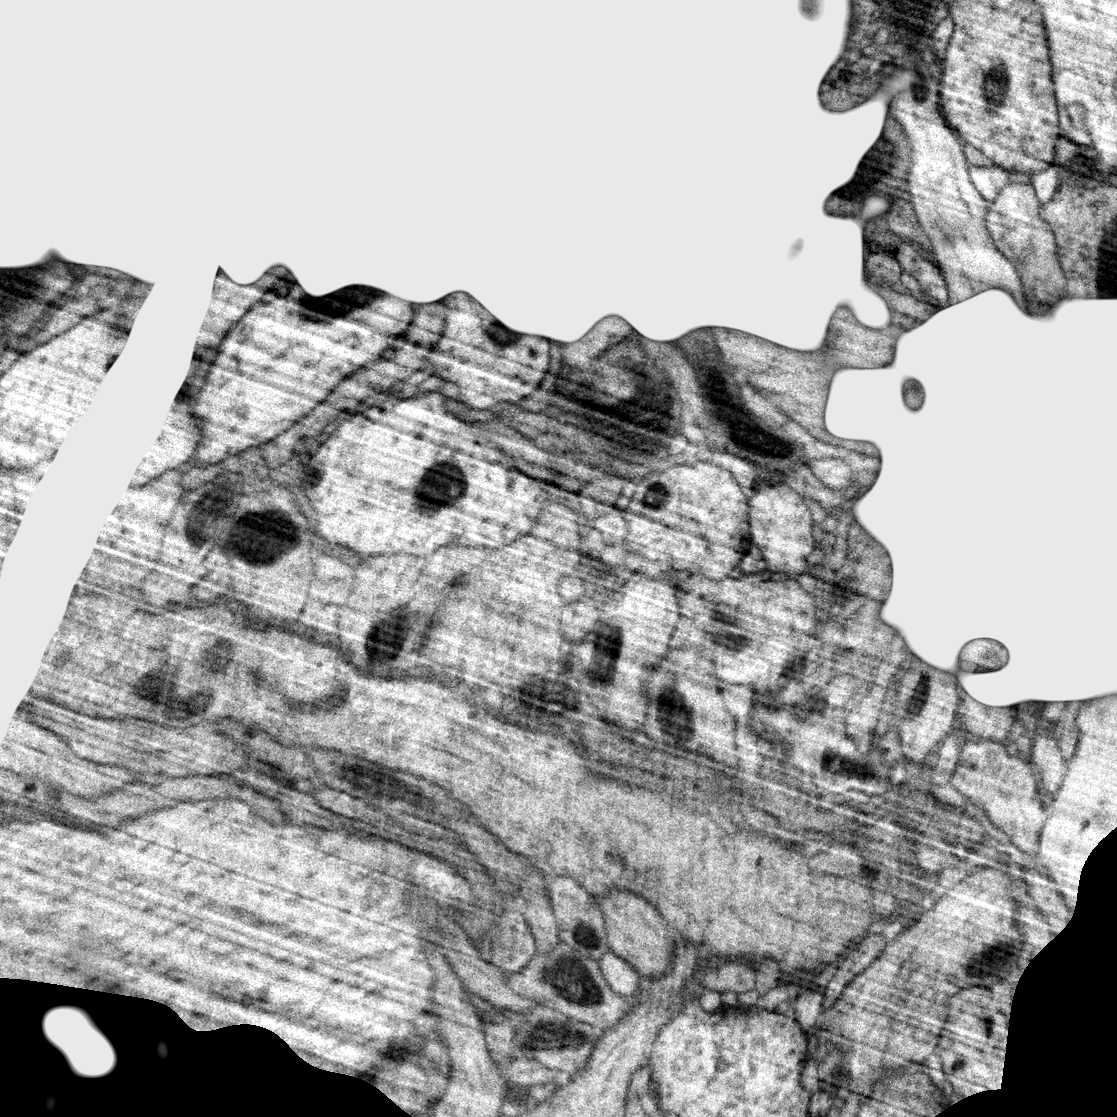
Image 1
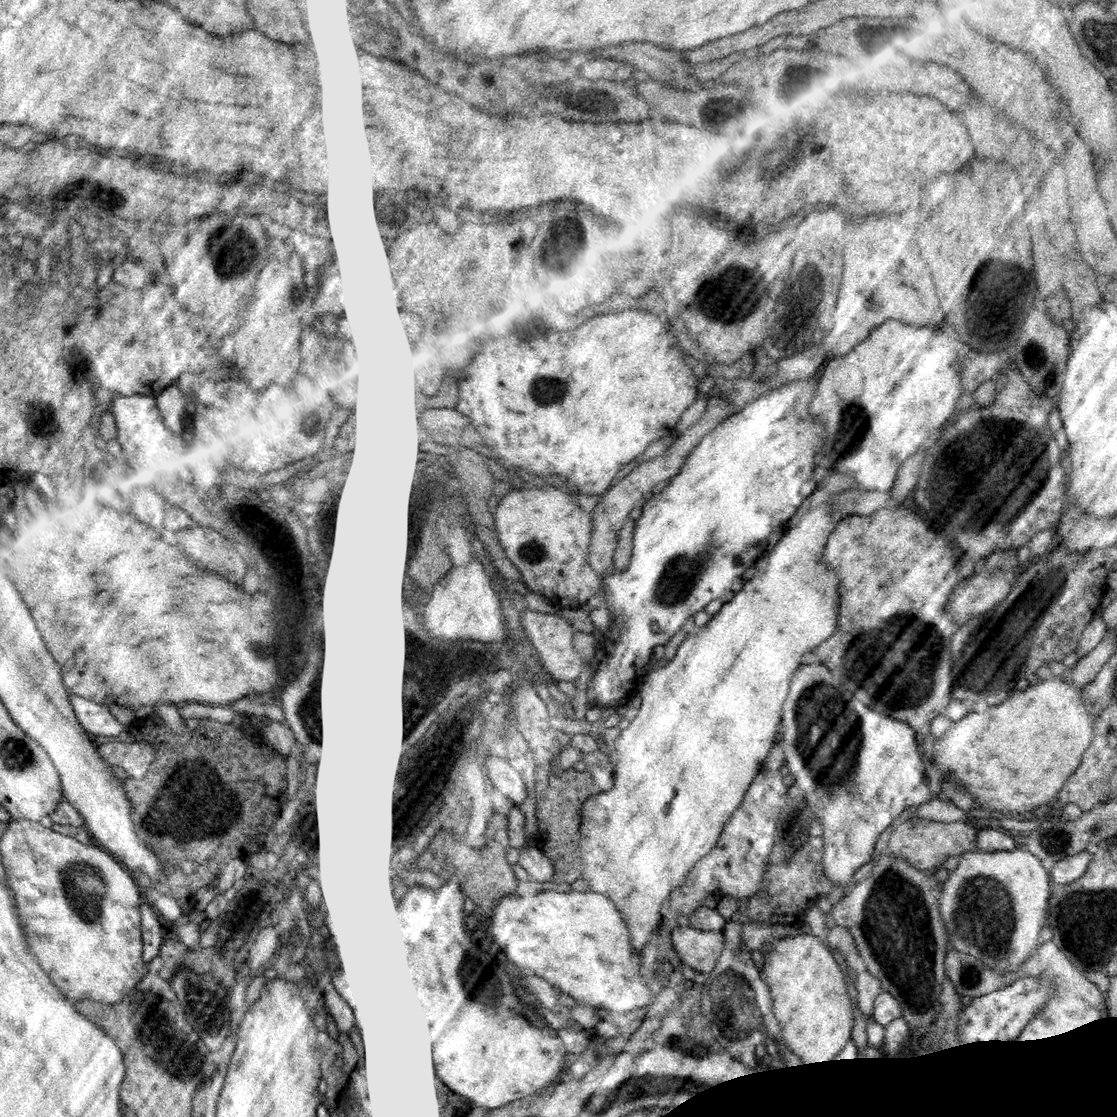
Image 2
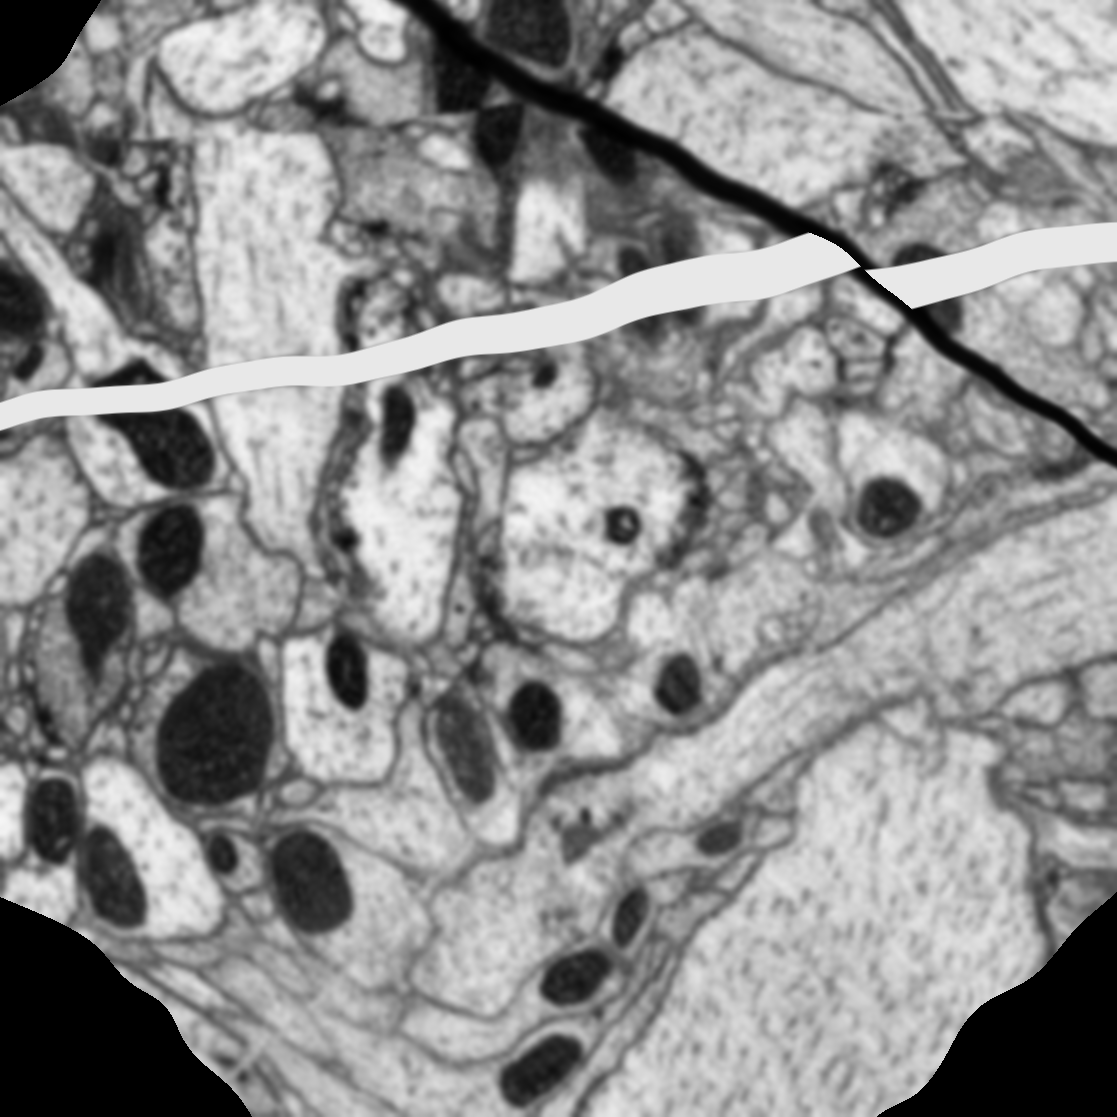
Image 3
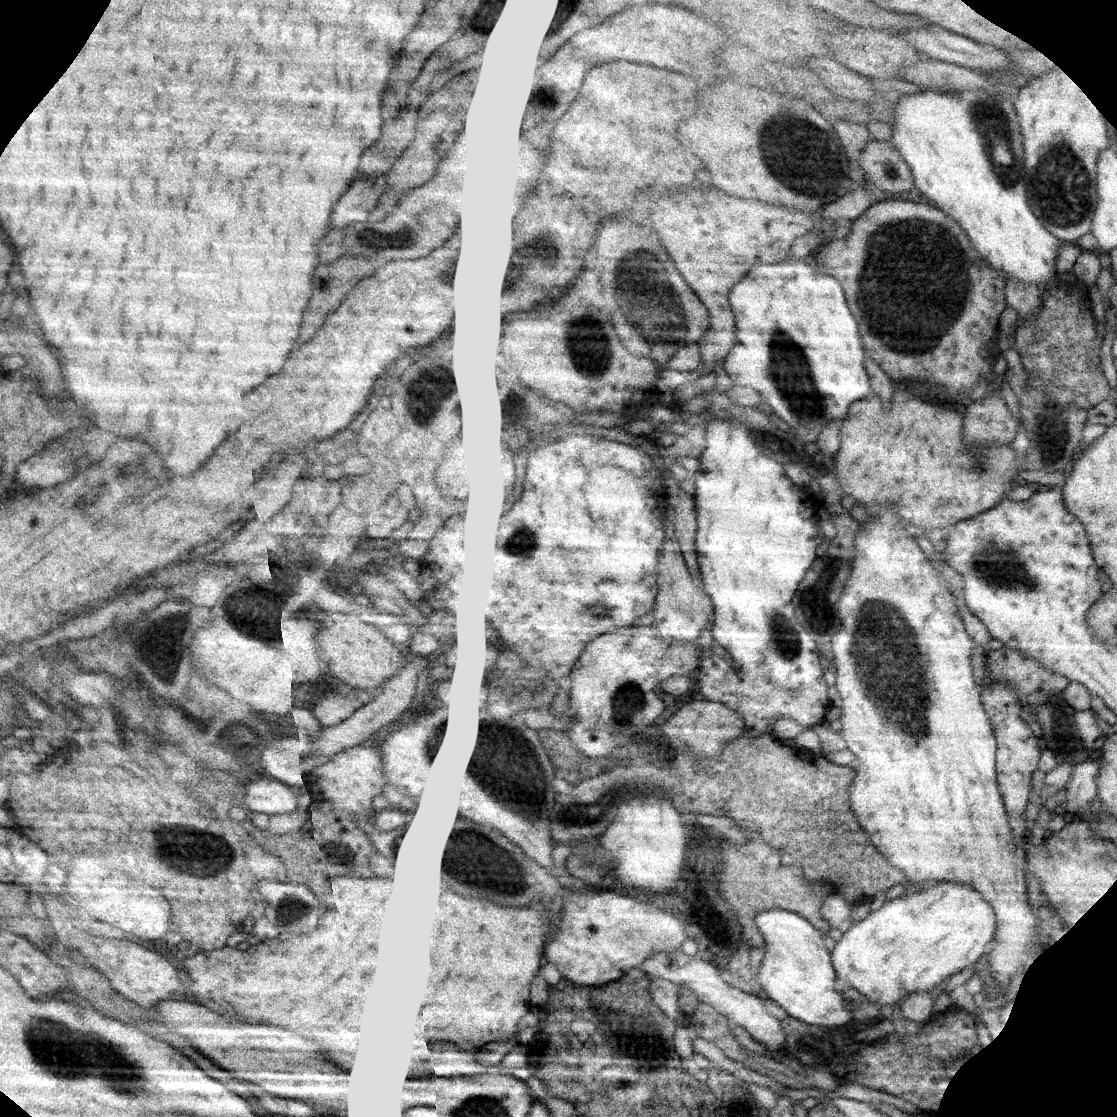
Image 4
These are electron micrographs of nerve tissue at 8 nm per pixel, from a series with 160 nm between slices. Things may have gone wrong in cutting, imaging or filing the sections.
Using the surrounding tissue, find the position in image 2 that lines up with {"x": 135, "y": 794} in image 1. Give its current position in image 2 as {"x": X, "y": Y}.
{"x": 789, "y": 23}

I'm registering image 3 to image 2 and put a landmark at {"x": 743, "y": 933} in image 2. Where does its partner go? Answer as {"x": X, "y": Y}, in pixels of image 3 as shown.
{"x": 123, "y": 196}

